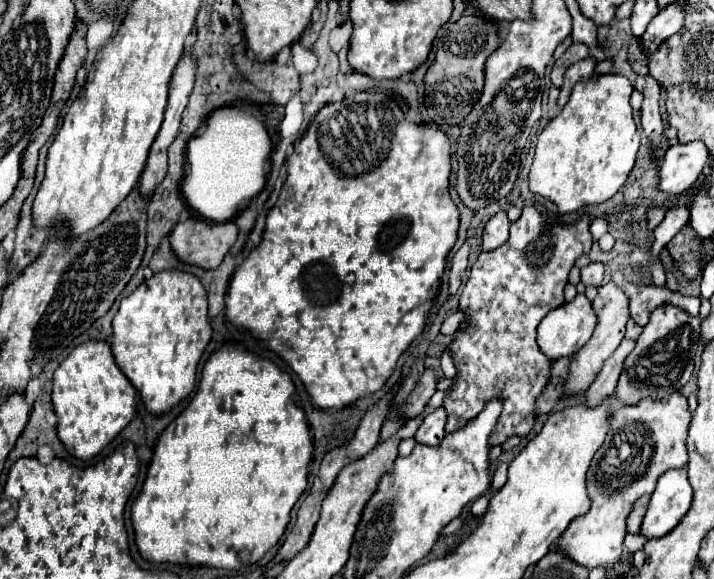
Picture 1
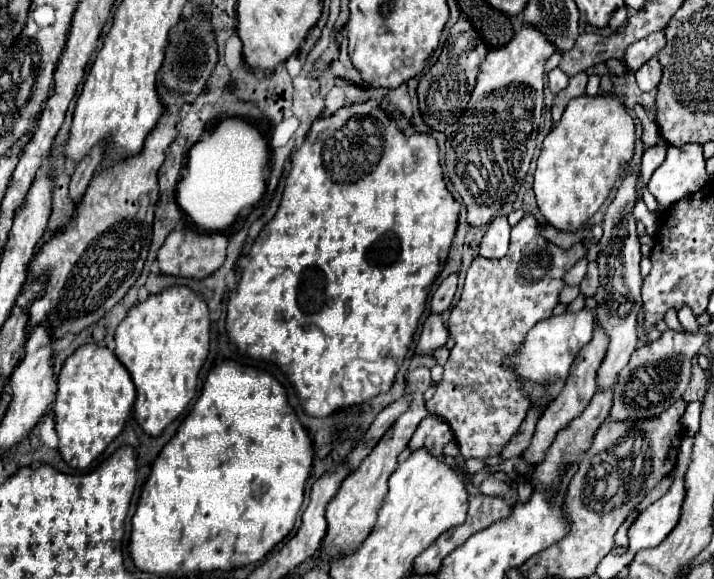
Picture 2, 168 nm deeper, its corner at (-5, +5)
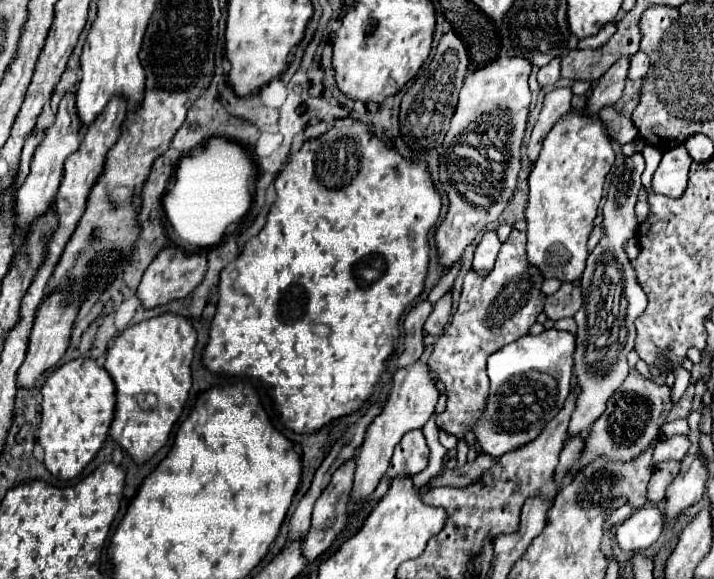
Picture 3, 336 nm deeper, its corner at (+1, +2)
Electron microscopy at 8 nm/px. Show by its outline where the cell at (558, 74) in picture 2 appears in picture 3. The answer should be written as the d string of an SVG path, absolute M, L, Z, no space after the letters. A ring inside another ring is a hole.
M556 57L556 61L540 67L538 71L538 83L540 87L550 87L560 79L560 59Z

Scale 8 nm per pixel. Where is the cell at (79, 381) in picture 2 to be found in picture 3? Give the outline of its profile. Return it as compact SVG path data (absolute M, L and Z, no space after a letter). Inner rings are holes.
M74 359L46 377L42 385L38 443L44 449L44 465L54 477L74 479L94 459L114 419L114 397L110 375L92 359Z

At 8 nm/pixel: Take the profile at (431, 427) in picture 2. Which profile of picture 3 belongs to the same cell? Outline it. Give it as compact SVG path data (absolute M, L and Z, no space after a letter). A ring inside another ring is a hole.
M410 431L406 433L406 437L402 437L402 441L396 445L394 455L392 455L392 463L386 471L388 479L396 479L396 477L414 477L418 475L422 469L426 469L428 465L428 445L424 439L424 433L418 431Z

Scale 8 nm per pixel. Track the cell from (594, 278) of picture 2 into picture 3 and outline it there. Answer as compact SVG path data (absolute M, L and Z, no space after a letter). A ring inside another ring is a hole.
M560 285L560 289L546 297L544 303L544 315L550 321L558 321L564 317L572 317L578 311L578 305L582 305L582 291L580 285Z

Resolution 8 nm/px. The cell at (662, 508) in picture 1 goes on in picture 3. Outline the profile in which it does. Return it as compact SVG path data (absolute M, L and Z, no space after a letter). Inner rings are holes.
M642 507L616 529L616 543L628 553L648 549L660 537L662 525L664 521L658 509Z

